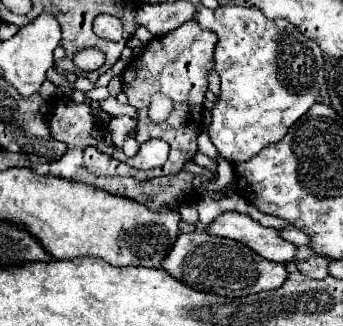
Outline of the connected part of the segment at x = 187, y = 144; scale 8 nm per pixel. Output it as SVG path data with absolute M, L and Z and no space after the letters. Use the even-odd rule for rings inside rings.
M188 20L174 32L164 36L154 36L140 56L132 56L126 70L122 72L122 90L128 98L128 104L138 110L138 126L136 126L136 140L142 144L150 138L160 138L170 144L170 156L160 169L136 170L137 180L150 180L156 177L180 174L186 162L192 162L194 154L198 152L196 138L202 132L202 112L204 100L208 90L208 72L214 68L212 54L218 36L210 30L202 30L194 20ZM154 92L164 92L174 100L174 110L164 124L150 124L148 120L148 102Z

